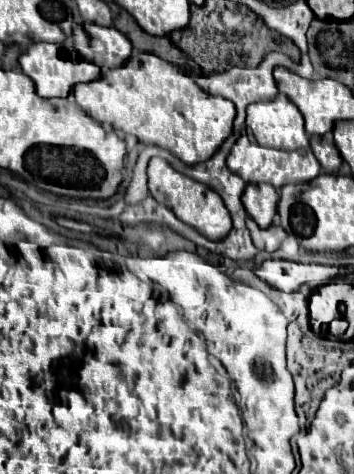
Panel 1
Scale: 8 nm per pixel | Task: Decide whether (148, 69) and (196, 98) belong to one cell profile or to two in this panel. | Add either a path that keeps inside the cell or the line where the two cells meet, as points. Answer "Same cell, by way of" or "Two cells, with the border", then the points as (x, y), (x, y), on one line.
Same cell, by way of (196, 93)

